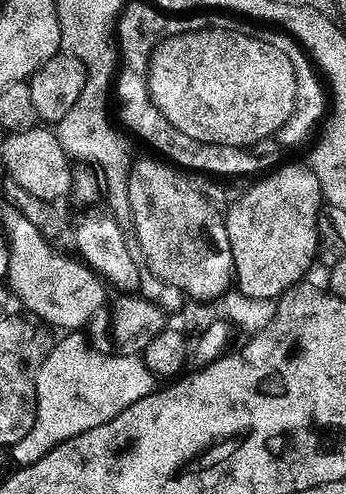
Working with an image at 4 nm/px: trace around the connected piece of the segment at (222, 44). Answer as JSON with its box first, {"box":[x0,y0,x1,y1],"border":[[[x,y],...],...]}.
{"box":[148,28,296,147],"border":[[[214,28],[198,29],[194,33],[177,33],[175,37],[168,37],[164,41],[158,42],[158,48],[150,57],[150,72],[148,73],[151,100],[154,100],[160,107],[160,111],[172,123],[172,127],[184,131],[184,135],[188,135],[188,139],[196,139],[200,143],[235,147],[254,147],[257,141],[266,141],[269,137],[271,140],[277,134],[278,129],[284,127],[288,115],[292,115],[292,111],[296,107],[296,71],[292,71],[292,63],[288,59],[288,55],[284,55],[284,51],[276,51],[276,47],[272,47],[272,43],[264,43],[260,39],[256,39],[253,32],[237,33],[234,29]]]}

